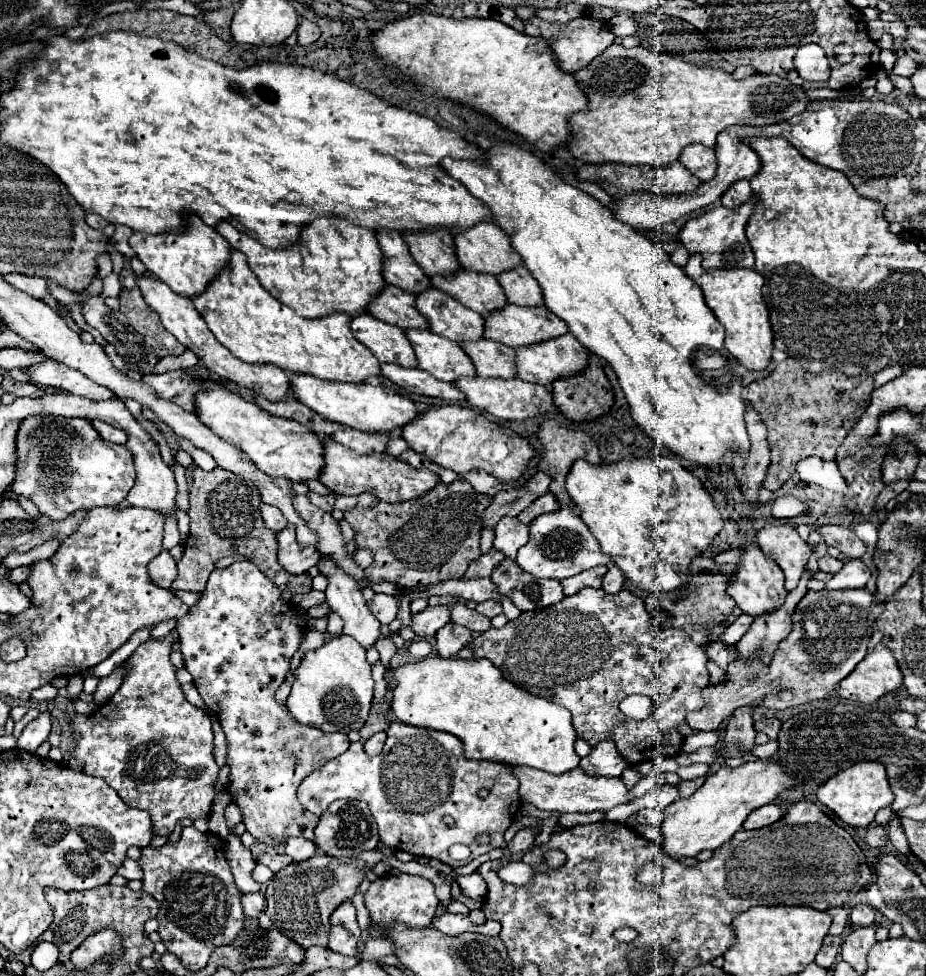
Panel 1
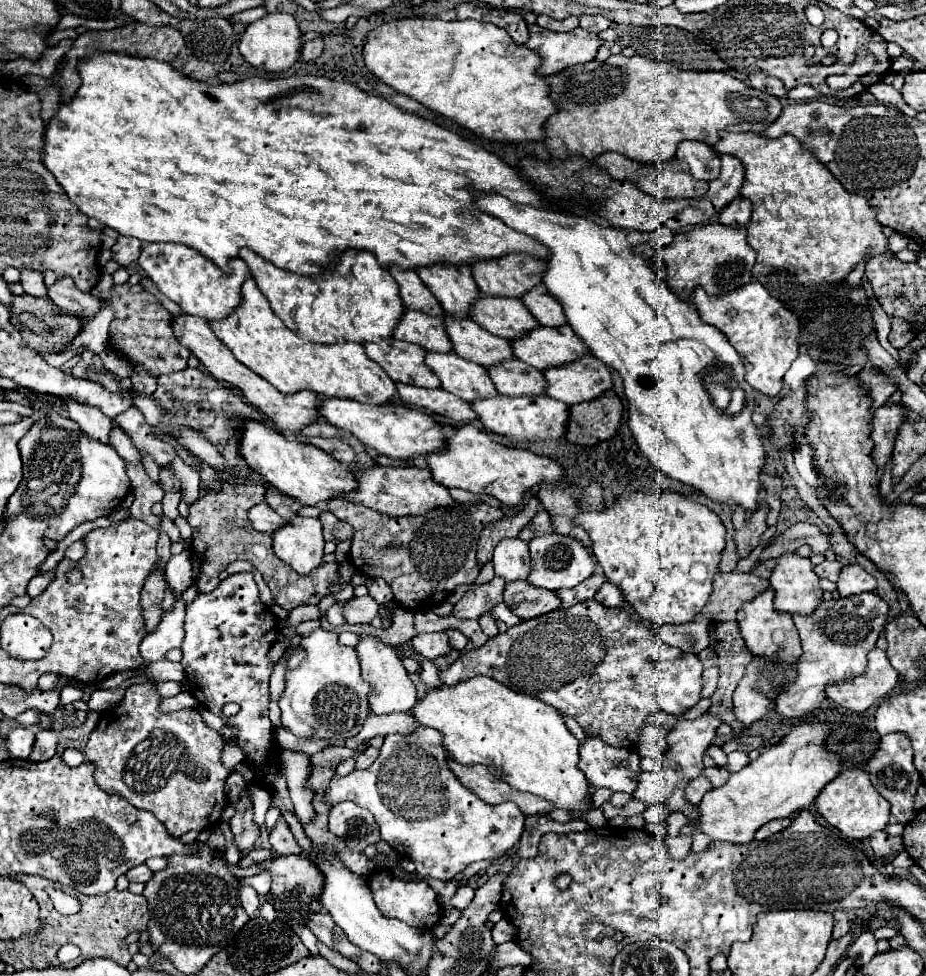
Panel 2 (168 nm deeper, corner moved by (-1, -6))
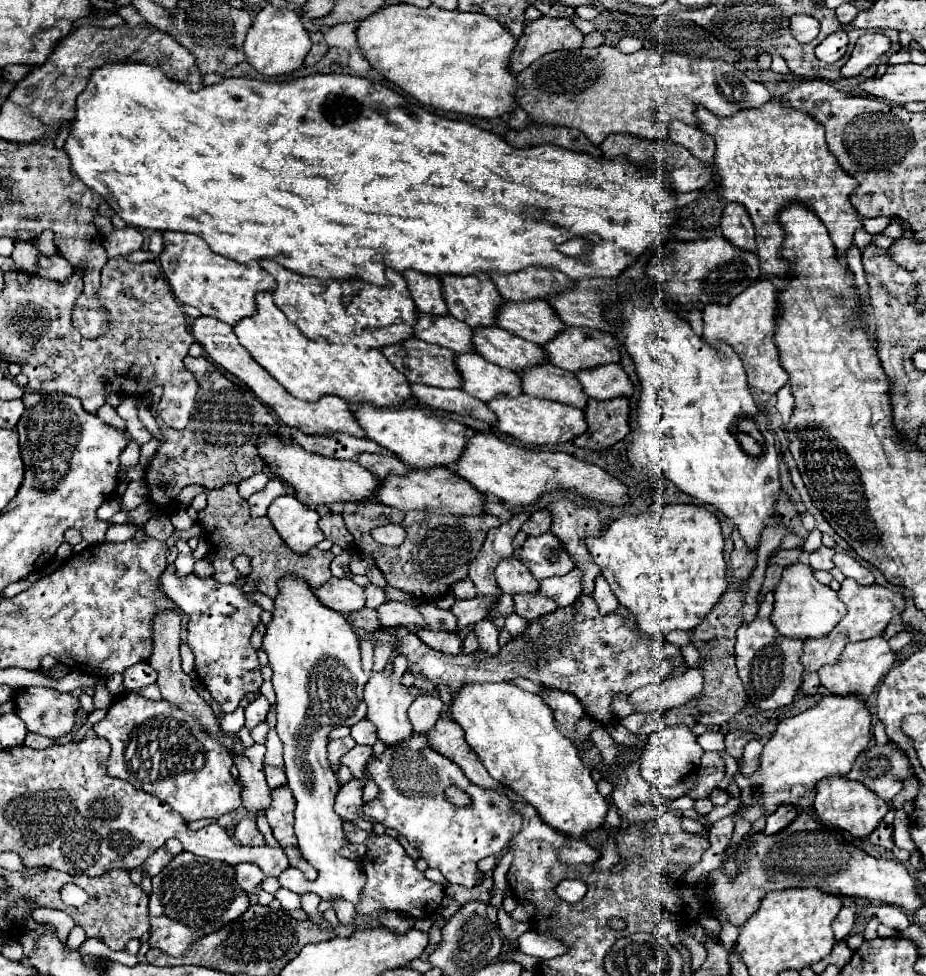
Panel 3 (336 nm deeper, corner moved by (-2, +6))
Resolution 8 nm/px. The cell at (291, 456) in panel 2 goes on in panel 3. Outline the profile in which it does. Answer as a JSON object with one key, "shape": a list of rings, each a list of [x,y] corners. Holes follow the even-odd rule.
{"shape":[[[272,434],[260,436],[258,452],[266,460],[266,464],[276,472],[276,476],[288,482],[296,490],[296,498],[306,506],[318,506],[318,504],[330,506],[334,502],[370,500],[382,482],[374,472],[368,472],[358,462],[316,456],[316,454],[304,452],[304,448],[296,446],[292,440],[288,440],[286,444],[284,438],[272,436]]]}

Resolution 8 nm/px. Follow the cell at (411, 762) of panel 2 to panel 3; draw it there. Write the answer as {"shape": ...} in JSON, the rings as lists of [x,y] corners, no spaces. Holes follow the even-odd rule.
{"shape":[[[412,736],[402,744],[386,748],[374,764],[368,764],[368,772],[380,788],[376,800],[364,804],[364,816],[374,822],[394,828],[398,834],[406,836],[408,842],[422,852],[422,858],[430,868],[444,874],[450,884],[472,888],[482,878],[478,862],[486,856],[498,854],[508,848],[512,836],[520,830],[520,816],[512,812],[512,800],[498,790],[482,790],[472,784],[460,766],[428,746],[426,736]],[[458,786],[466,790],[472,798],[470,808],[458,808],[446,804],[444,788]]]}

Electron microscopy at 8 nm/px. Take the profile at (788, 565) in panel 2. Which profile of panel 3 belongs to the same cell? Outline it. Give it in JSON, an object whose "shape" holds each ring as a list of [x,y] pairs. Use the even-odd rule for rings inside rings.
{"shape":[[[792,564],[784,570],[782,580],[774,592],[774,598],[776,602],[770,620],[776,626],[778,634],[784,638],[808,640],[828,636],[828,632],[832,632],[832,628],[846,616],[846,604],[838,600],[836,592],[830,586],[820,584],[814,578],[812,568],[804,564]]]}

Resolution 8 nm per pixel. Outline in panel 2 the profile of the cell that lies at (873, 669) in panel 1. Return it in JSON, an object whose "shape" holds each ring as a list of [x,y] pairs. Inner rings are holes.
{"shape":[[[879,648],[869,652],[867,670],[845,684],[829,684],[827,696],[843,708],[865,712],[875,706],[877,700],[889,696],[899,684],[899,674],[891,666],[887,654]]]}

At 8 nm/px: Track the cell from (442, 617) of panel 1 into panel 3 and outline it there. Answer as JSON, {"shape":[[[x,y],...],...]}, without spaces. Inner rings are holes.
{"shape":[[[424,628],[416,634],[426,646],[430,646],[434,650],[440,650],[440,652],[446,652],[446,654],[460,654],[460,640],[452,632],[434,632],[430,628]]]}

